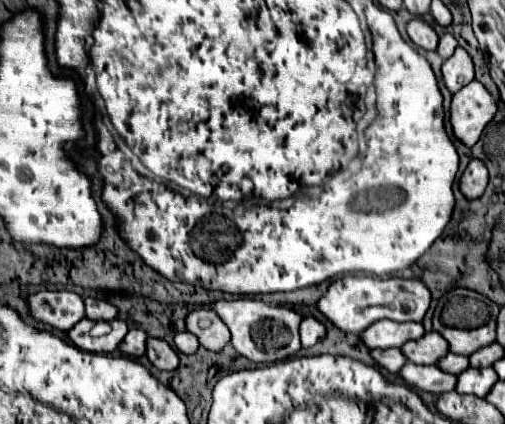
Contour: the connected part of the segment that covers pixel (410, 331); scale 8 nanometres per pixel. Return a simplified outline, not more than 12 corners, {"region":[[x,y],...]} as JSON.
{"region":[[378,320],[360,338],[368,348],[400,348],[424,336],[420,322]]}

